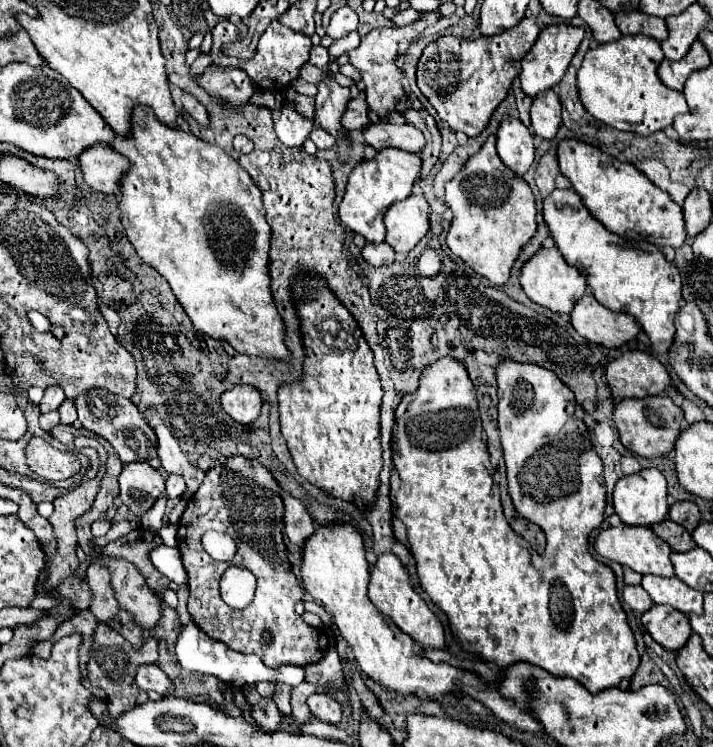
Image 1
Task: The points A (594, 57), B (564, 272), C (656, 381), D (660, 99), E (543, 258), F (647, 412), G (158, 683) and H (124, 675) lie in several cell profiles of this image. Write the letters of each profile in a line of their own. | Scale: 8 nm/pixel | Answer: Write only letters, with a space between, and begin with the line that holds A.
A D
B E
C
F
G
H

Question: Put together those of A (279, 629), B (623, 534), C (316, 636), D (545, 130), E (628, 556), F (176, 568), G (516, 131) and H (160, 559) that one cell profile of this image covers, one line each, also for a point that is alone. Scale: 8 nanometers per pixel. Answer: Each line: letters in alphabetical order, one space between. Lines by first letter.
A C
B E
D
F H
G

